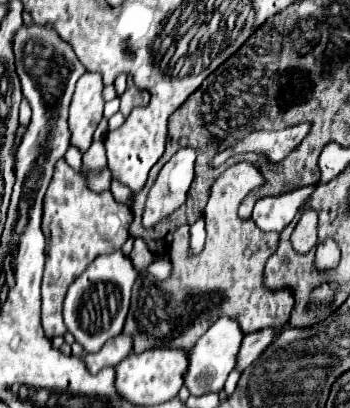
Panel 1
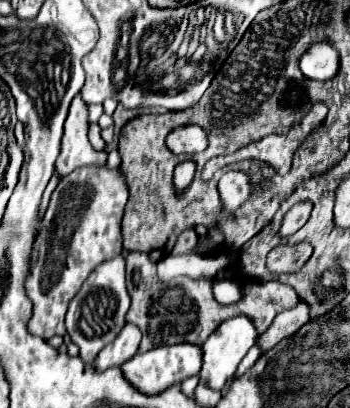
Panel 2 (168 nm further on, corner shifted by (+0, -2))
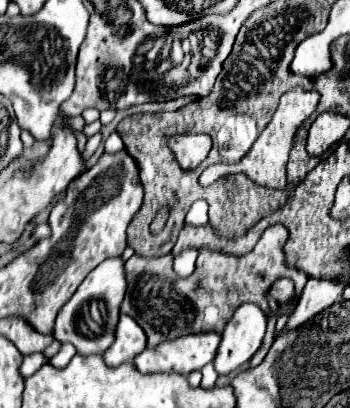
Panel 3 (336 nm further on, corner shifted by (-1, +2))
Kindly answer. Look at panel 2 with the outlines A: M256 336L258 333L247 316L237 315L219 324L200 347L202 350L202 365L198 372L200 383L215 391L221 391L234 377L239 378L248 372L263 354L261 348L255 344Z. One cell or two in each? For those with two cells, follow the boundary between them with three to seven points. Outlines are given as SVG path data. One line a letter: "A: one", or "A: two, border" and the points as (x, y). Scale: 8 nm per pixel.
A: two, border (254, 343), (236, 366), (234, 376)

